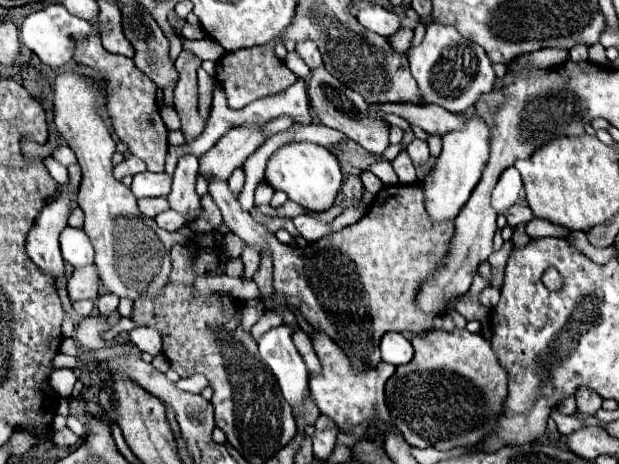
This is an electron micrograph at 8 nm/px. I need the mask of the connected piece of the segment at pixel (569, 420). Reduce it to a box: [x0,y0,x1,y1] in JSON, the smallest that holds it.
[550,406,586,436]

